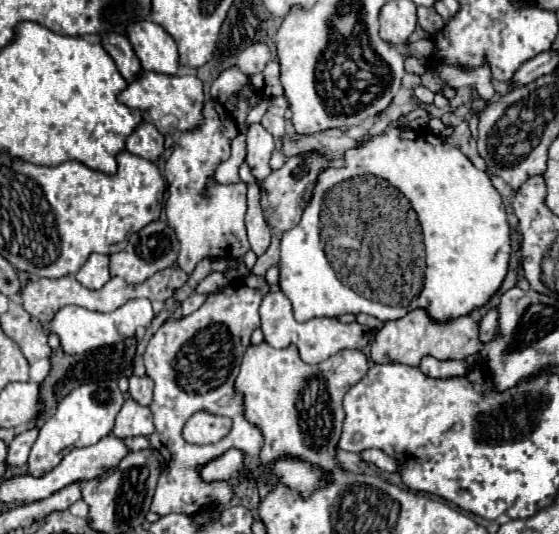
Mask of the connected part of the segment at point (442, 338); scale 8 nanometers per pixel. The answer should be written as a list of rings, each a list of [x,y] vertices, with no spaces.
[[[412,310],[400,320],[386,322],[384,328],[376,332],[370,360],[376,364],[400,362],[406,366],[420,366],[420,360],[424,356],[434,356],[438,360],[464,360],[480,350],[482,344],[478,340],[478,324],[470,316],[456,318],[446,324],[436,324],[428,318],[428,314],[424,314],[424,310]]]

